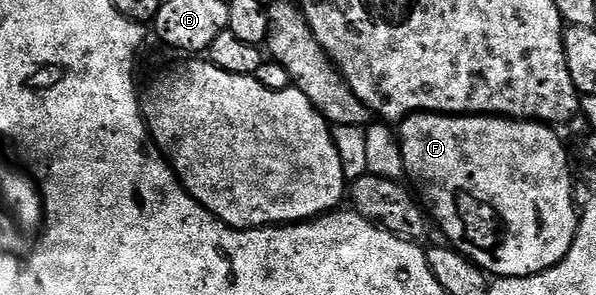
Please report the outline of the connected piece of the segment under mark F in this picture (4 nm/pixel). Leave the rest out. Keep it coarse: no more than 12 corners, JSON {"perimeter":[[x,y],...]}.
{"perimeter":[[410,114],[405,174],[498,279],[559,265],[579,210],[552,125]]}

